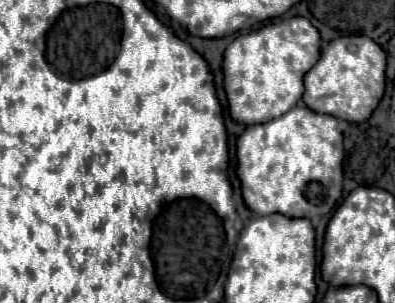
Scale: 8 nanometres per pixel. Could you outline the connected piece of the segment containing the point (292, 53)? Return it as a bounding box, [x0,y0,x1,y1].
[222,17,320,125]

